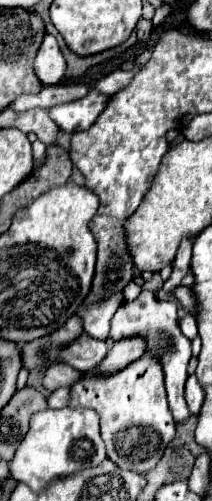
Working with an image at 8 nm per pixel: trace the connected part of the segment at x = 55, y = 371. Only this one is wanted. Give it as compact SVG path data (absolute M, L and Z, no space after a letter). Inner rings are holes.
M52 364L42 378L42 386L52 392L52 390L58 390L64 386L72 386L78 380L78 376L80 376L80 372L72 370L66 364Z

